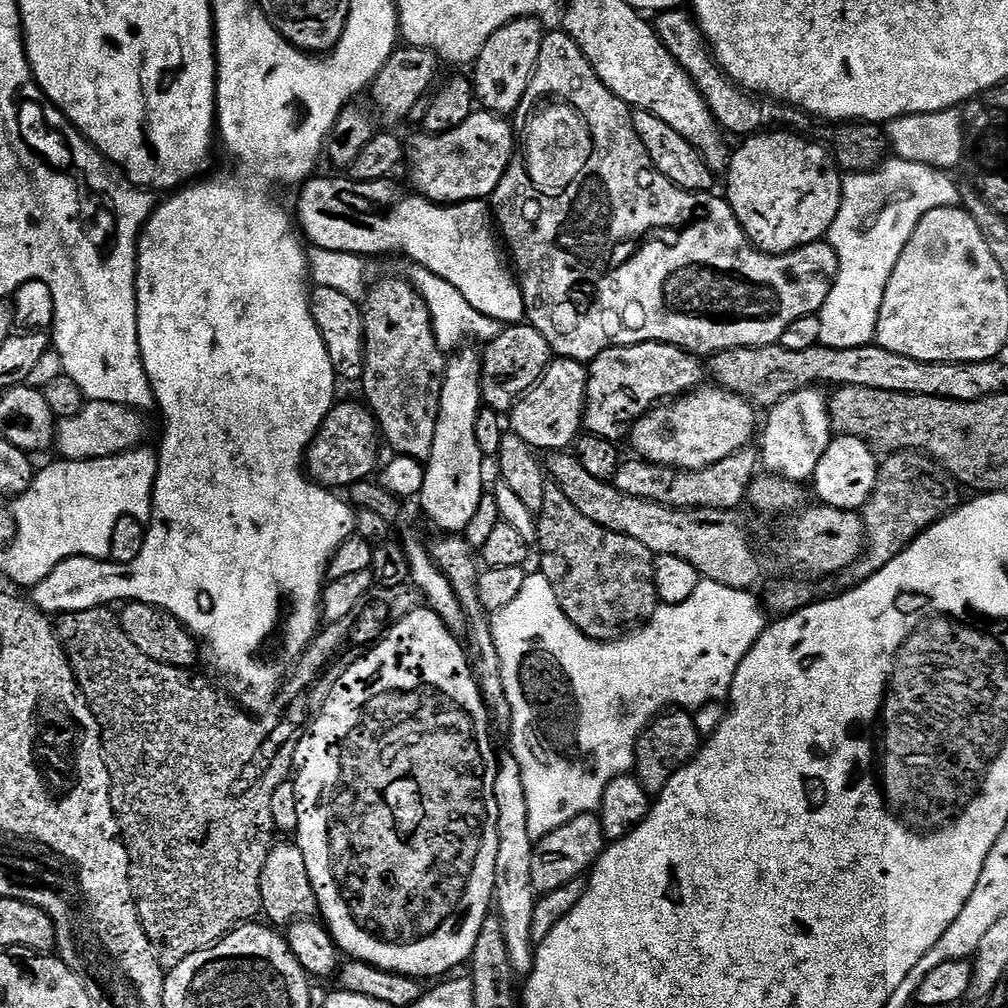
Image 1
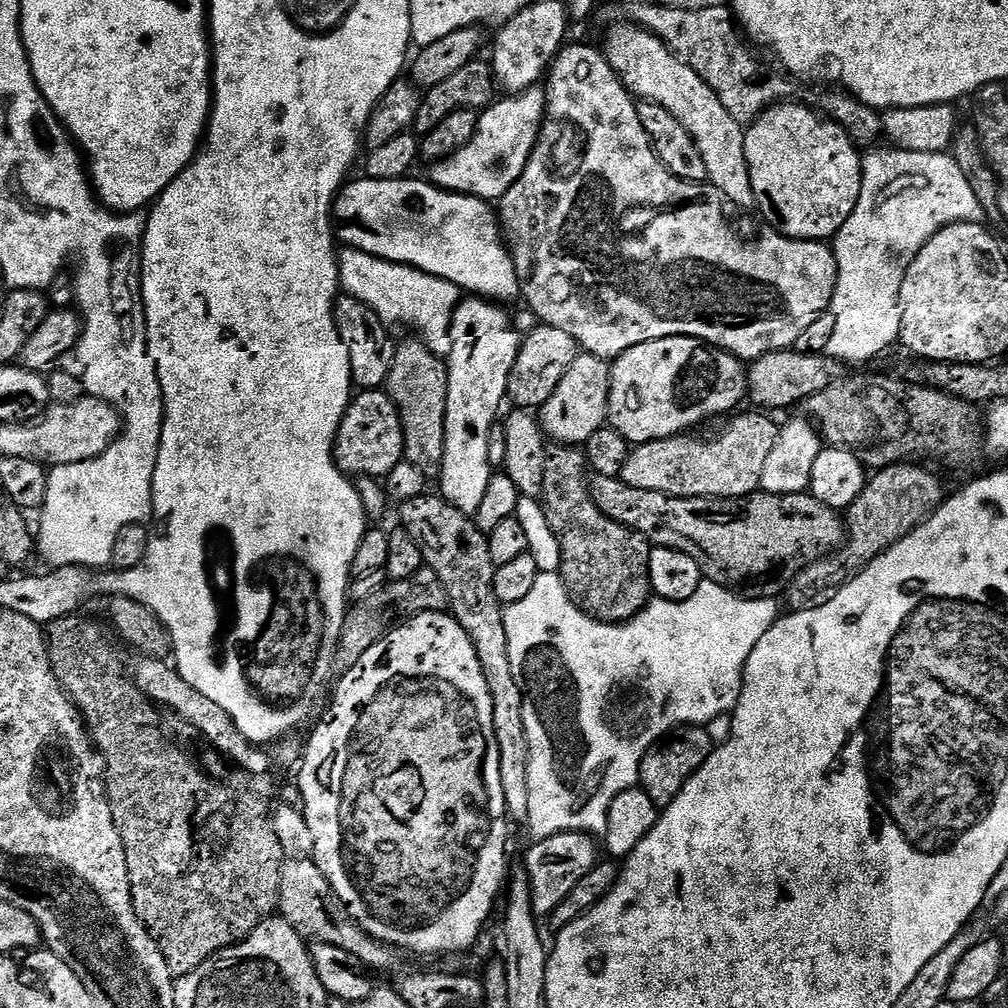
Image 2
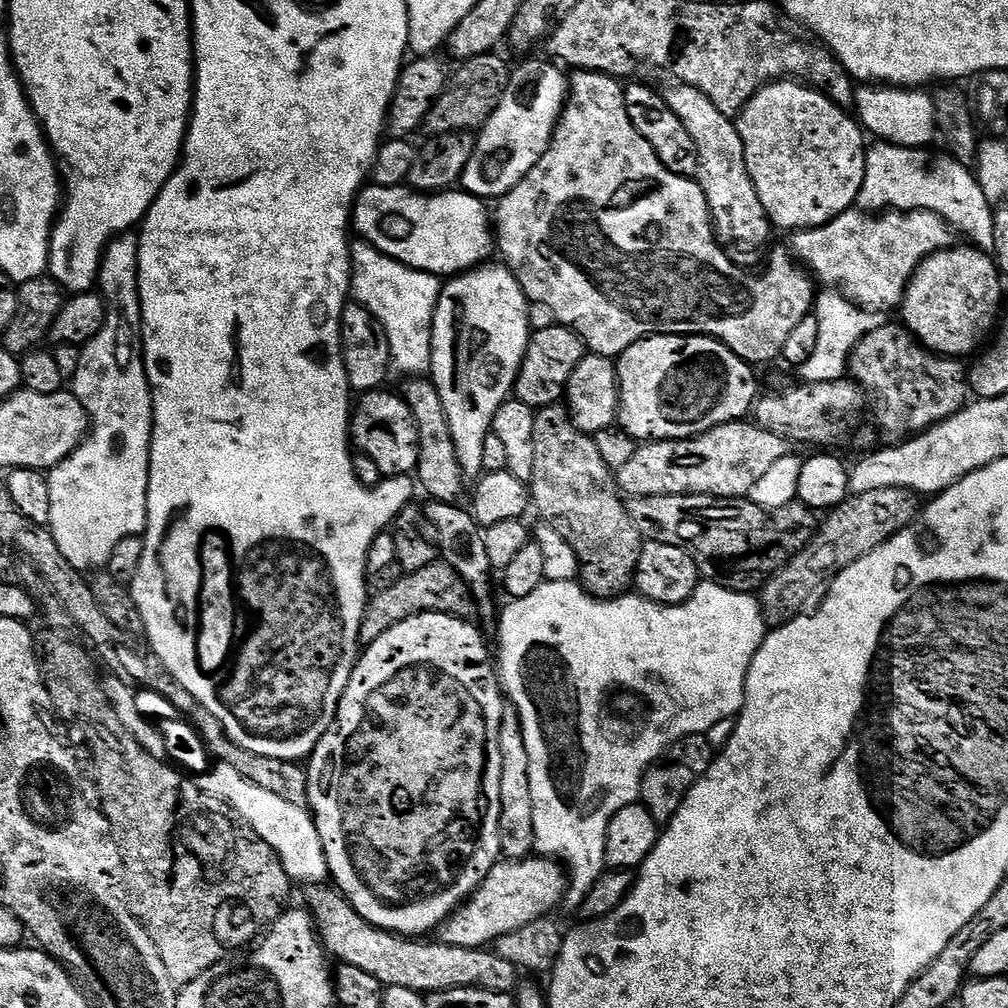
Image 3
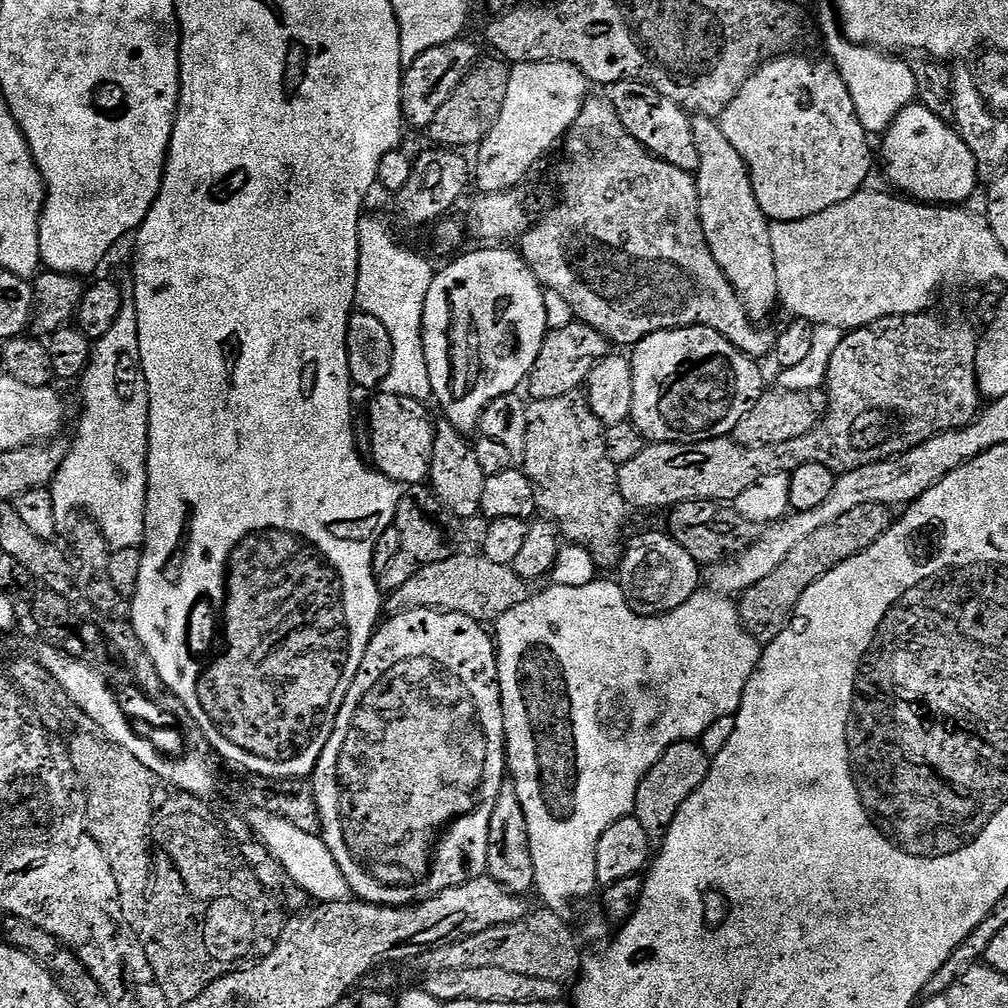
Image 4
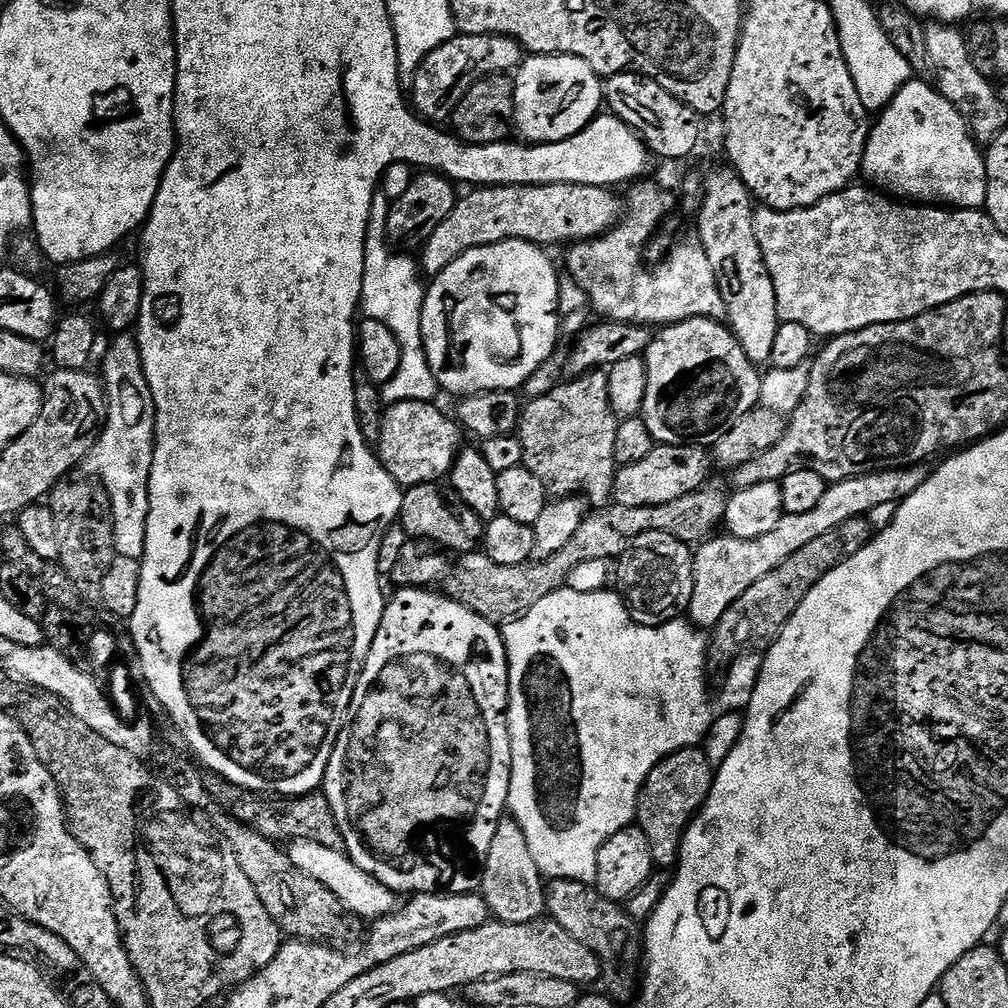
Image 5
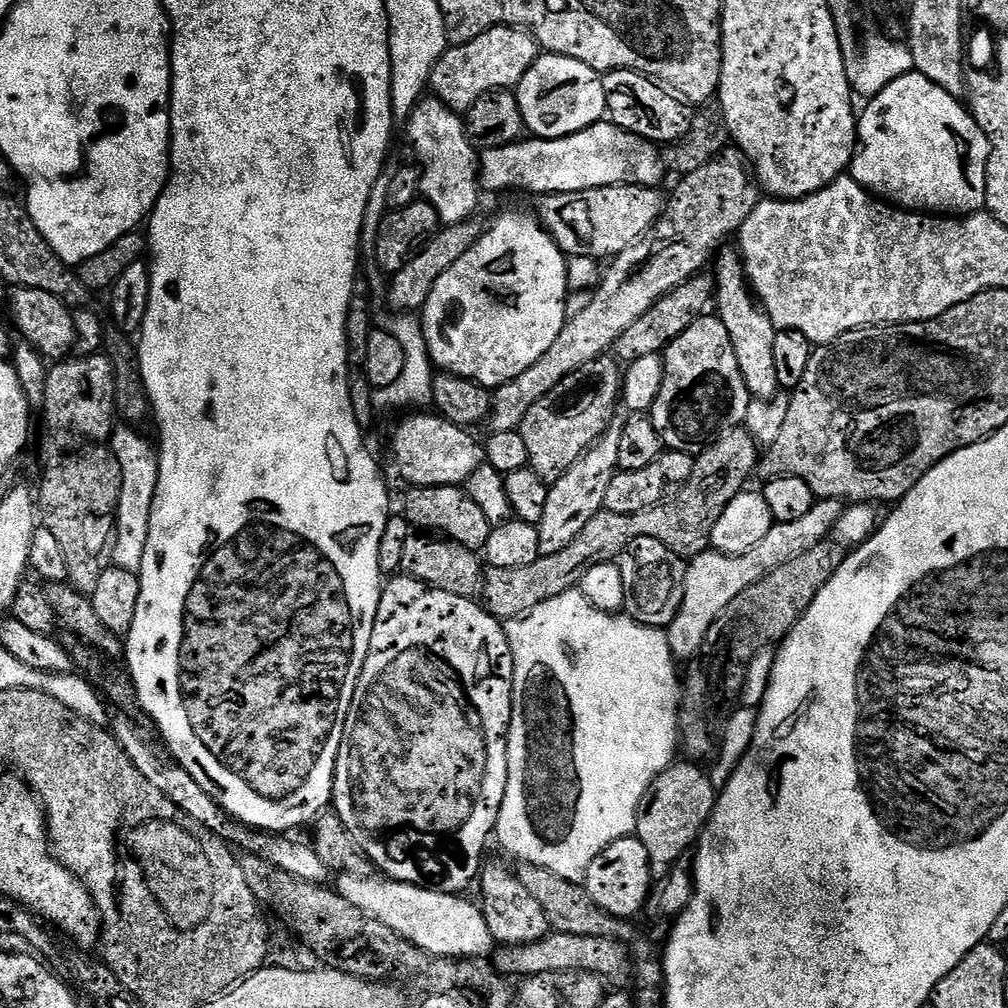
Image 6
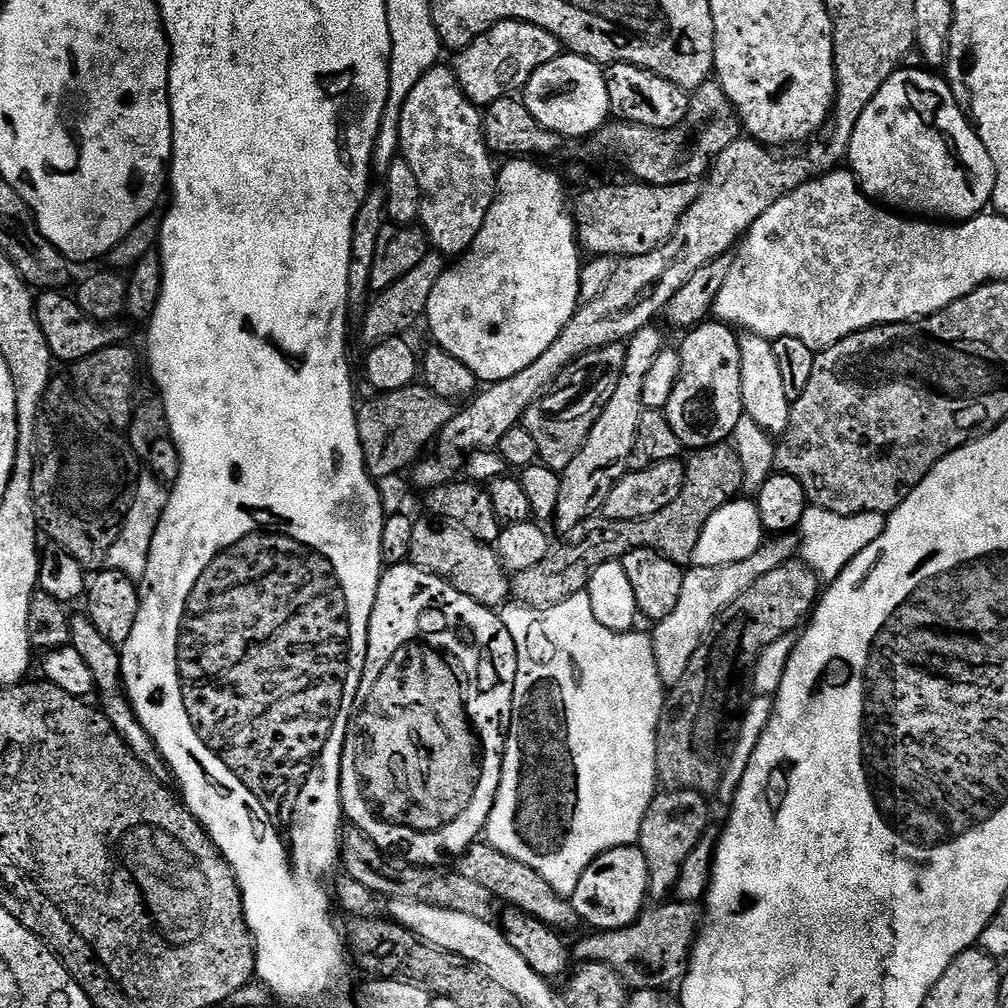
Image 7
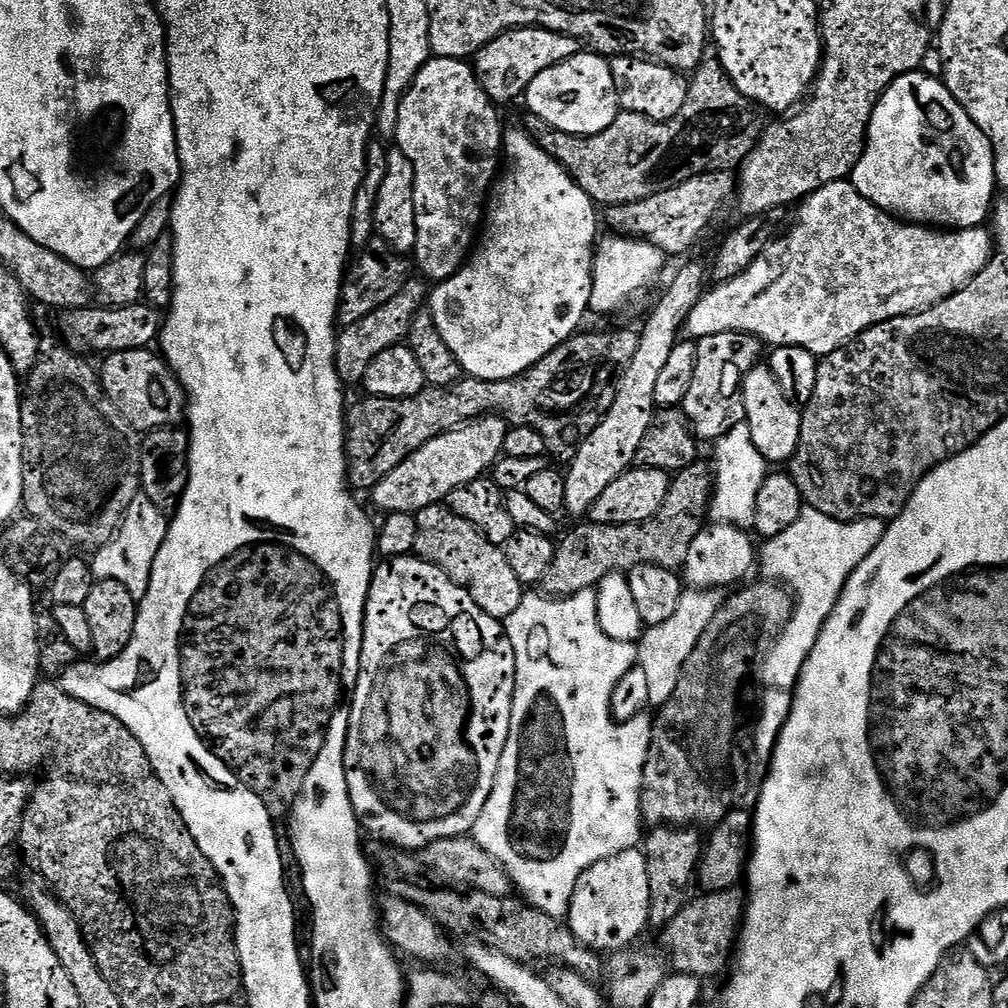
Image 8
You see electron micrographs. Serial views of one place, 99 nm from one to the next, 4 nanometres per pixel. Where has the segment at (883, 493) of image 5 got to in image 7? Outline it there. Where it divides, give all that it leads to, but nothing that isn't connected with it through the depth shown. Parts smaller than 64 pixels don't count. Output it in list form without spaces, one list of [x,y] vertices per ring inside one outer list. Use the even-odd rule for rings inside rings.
[[[780,534],[775,538],[765,539],[764,545],[750,558],[742,562],[734,562],[730,566],[692,566],[685,571],[682,582],[682,595],[678,597],[678,606],[674,606],[671,614],[651,629],[652,649],[658,666],[658,674],[664,685],[671,686],[682,682],[682,674],[686,674],[686,666],[690,666],[690,658],[694,658],[694,650],[703,642],[712,623],[718,619],[721,612],[727,610],[732,603],[762,574],[770,574],[770,570],[778,570],[778,566],[788,563],[798,552],[798,540],[792,534]]]

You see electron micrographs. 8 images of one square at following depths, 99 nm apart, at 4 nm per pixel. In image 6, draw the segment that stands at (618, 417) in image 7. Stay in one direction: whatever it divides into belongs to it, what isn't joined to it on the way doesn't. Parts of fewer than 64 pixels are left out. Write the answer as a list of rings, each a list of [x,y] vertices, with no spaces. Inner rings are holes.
[[[613,419],[600,439],[589,448],[588,452],[562,474],[556,483],[551,485],[546,498],[546,510],[542,514],[542,522],[538,526],[538,542],[540,555],[558,554],[558,550],[570,546],[578,533],[586,527],[586,522],[594,518],[604,508],[606,486],[615,478],[618,471],[618,445],[622,438],[623,419]]]

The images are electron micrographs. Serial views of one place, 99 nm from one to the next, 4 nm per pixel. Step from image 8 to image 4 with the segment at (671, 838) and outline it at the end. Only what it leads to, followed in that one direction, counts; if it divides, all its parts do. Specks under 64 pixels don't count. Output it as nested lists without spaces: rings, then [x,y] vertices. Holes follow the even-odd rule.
[[[699,742],[671,744],[664,751],[659,762],[644,775],[636,791],[634,815],[638,822],[642,822],[642,830],[646,830],[649,840],[663,841],[678,810],[682,810],[682,802],[686,802],[702,782],[706,782],[706,774],[711,768],[712,761]]]

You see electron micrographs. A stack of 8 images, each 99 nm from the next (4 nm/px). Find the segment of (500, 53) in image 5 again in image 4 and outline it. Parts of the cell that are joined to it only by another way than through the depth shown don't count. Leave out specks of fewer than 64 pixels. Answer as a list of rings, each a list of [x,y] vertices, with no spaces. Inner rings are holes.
[[[457,38],[442,46],[434,46],[426,50],[426,54],[418,54],[412,64],[403,69],[400,78],[400,105],[405,125],[409,129],[426,130],[430,122],[438,115],[438,110],[449,100],[450,94],[458,90],[458,82],[466,78],[466,74],[481,59],[482,53],[476,49],[472,40]]]

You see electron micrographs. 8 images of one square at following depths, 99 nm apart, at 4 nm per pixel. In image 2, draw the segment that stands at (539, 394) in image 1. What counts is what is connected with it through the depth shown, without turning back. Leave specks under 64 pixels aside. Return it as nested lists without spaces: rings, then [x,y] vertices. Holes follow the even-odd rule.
[[[577,354],[566,374],[562,374],[562,382],[550,398],[538,410],[540,427],[545,437],[552,436],[564,446],[582,446],[594,434],[594,430],[605,427],[608,418],[608,378],[610,364],[607,359]]]

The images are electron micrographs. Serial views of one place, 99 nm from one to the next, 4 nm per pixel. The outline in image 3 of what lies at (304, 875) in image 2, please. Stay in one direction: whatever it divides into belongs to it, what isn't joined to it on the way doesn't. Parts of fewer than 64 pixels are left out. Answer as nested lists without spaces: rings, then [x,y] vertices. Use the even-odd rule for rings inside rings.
[[[327,883],[313,884],[307,892],[307,911],[312,913],[320,942],[331,959],[340,964],[354,966],[358,970],[366,970],[366,974],[378,978],[378,982],[382,982],[385,988],[402,986],[406,990],[421,994],[455,988],[485,988],[491,992],[512,994],[521,983],[521,969],[506,962],[506,958],[498,958],[494,950],[463,948],[439,942],[424,944],[428,942],[420,938],[384,932],[359,916],[352,908],[352,903],[344,897],[344,893],[335,887]]]

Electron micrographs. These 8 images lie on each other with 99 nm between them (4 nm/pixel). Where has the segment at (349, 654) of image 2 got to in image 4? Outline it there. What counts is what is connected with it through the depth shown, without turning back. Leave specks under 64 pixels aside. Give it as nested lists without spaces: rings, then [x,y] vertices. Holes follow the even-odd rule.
[[[457,554],[446,558],[446,562],[421,564],[416,573],[398,590],[387,593],[382,608],[389,617],[399,612],[409,612],[415,608],[425,608],[435,612],[453,612],[466,618],[474,618],[479,624],[488,626],[502,618],[514,606],[526,602],[530,595],[529,581],[518,578],[510,564],[490,562],[482,554],[464,556]]]

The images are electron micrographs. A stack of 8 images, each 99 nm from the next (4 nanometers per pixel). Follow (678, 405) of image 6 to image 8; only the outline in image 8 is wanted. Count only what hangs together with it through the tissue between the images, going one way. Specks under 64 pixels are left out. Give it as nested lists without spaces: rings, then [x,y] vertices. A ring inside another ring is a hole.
[[[723,332],[699,337],[694,378],[690,381],[690,391],[682,405],[682,411],[686,414],[688,425],[695,432],[697,441],[718,441],[731,428],[745,423],[740,385],[744,383],[744,375],[761,363],[760,348],[762,349],[760,339],[745,332]]]

